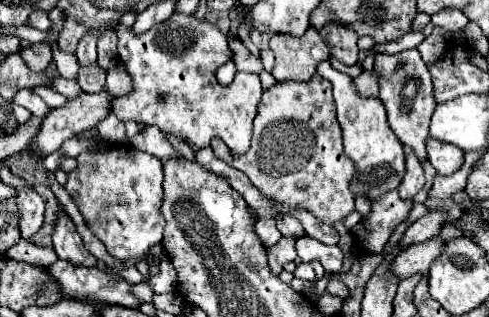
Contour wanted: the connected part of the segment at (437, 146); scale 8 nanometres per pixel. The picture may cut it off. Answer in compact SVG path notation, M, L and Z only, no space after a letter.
M427 139L427 159L433 163L439 175L449 175L461 167L463 151L445 141Z

